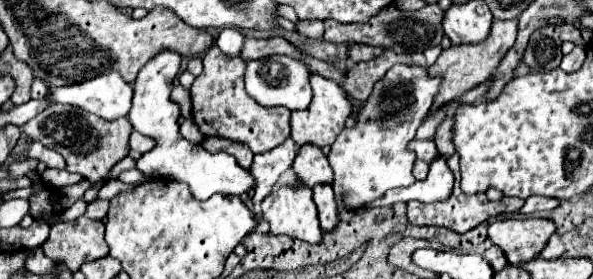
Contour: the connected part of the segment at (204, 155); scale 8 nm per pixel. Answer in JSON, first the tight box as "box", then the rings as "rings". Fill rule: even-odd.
{"box":[129,51,255,201],"rings":[[[163,51],[137,73],[137,79],[133,83],[135,93],[133,93],[133,107],[129,111],[129,121],[135,131],[155,141],[155,147],[137,159],[137,169],[153,179],[175,179],[187,183],[191,195],[199,201],[207,201],[215,193],[241,195],[249,191],[251,187],[255,187],[255,181],[251,173],[235,161],[233,155],[229,153],[211,155],[201,145],[195,145],[181,135],[179,131],[181,109],[179,103],[171,101],[173,79],[179,71],[179,63],[181,63],[179,53]]]}

